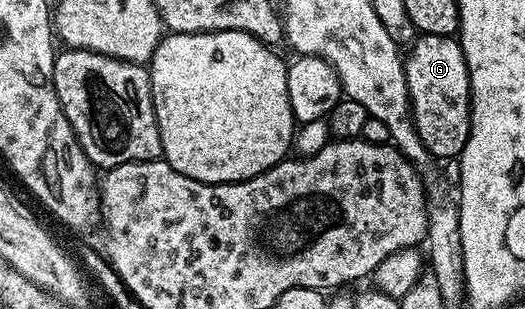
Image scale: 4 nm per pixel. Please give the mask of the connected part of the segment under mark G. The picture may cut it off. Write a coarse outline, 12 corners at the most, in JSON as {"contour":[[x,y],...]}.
{"contour":[[418,34],[403,59],[419,141],[460,156],[467,61],[451,35]]}

